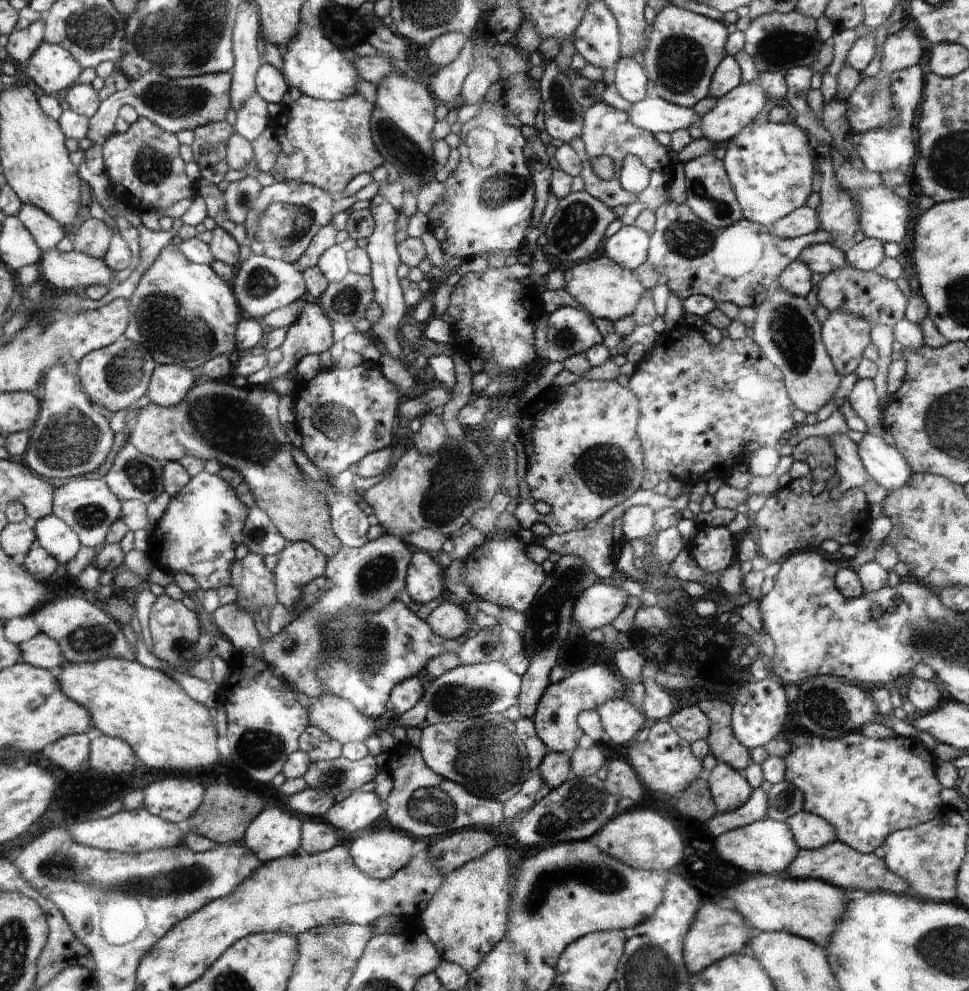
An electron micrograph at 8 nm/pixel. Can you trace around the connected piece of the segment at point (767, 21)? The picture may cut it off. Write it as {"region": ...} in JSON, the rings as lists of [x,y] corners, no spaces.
{"region":[[[798,10],[790,13],[769,13],[751,20],[745,34],[744,51],[753,57],[757,70],[786,74],[795,67],[812,67],[817,62],[824,41],[816,28],[817,20]]]}

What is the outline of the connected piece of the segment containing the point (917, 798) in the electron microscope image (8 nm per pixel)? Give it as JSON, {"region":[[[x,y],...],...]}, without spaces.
{"region":[[[796,734],[790,752],[783,758],[785,779],[804,794],[803,811],[816,814],[833,824],[837,840],[861,853],[878,852],[887,838],[898,830],[912,828],[933,820],[940,808],[942,786],[934,776],[934,758],[924,748],[916,752],[916,742],[894,736],[888,740],[872,739],[862,734],[848,734],[838,739],[820,739],[815,735]]]}

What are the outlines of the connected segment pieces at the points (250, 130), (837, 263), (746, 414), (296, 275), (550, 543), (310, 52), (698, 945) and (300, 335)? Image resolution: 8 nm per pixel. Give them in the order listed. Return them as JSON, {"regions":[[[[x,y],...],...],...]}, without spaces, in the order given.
{"regions":[[[[256,92],[248,96],[243,106],[236,110],[234,130],[250,144],[272,123],[267,106],[268,103]]],[[[832,243],[813,245],[802,252],[800,258],[812,273],[827,276],[830,272],[839,270],[848,264],[844,252]]],[[[677,326],[670,330],[664,331],[661,336],[657,336],[656,344],[651,348],[646,356],[638,363],[635,374],[631,377],[631,385],[629,388],[637,394],[637,398],[641,402],[640,422],[638,422],[638,434],[642,434],[642,446],[646,446],[646,470],[654,470],[654,472],[668,472],[674,478],[680,478],[684,484],[694,486],[700,480],[709,482],[718,479],[720,476],[730,476],[734,472],[734,468],[740,462],[740,456],[744,452],[744,448],[752,442],[758,444],[759,447],[774,447],[774,444],[780,440],[780,436],[790,430],[794,426],[795,420],[792,420],[792,412],[794,412],[795,404],[789,398],[788,389],[785,387],[784,376],[781,371],[765,358],[764,352],[754,343],[752,338],[740,338],[740,340],[732,340],[732,338],[723,338],[718,345],[712,345],[705,340],[700,329],[691,329],[689,327]]],[[[252,253],[245,263],[236,269],[232,281],[233,290],[244,311],[244,316],[254,319],[264,317],[277,309],[292,305],[301,297],[307,296],[308,288],[305,286],[304,274],[294,263],[281,259],[260,257]]],[[[636,490],[628,500],[624,500],[622,504],[614,506],[614,510],[610,510],[610,514],[605,513],[602,518],[598,520],[598,524],[594,526],[588,526],[585,530],[576,530],[563,534],[552,534],[548,537],[541,538],[541,546],[546,548],[550,553],[557,552],[563,559],[568,555],[577,555],[585,560],[587,567],[591,567],[594,572],[601,576],[601,578],[608,578],[614,574],[616,570],[616,560],[622,552],[622,546],[624,546],[624,534],[622,534],[622,526],[620,526],[620,518],[622,514],[626,513],[632,507],[632,504],[648,504],[652,506],[654,510],[662,511],[666,509],[666,506],[674,506],[674,509],[681,511],[683,508],[687,508],[688,496],[680,495],[676,500],[670,500],[667,496],[658,496],[650,490]]],[[[319,28],[303,29],[282,53],[283,66],[280,69],[288,86],[296,88],[301,95],[324,101],[345,100],[356,93],[357,79],[360,78],[352,61],[326,39]]],[[[706,902],[697,911],[697,915],[693,919],[692,929],[685,937],[683,958],[689,974],[696,975],[733,953],[744,952],[744,947],[749,942],[749,937],[755,934],[758,934],[758,930],[746,926],[741,915],[730,908],[729,904],[724,908],[722,906],[718,908],[716,904]]],[[[308,299],[303,314],[290,326],[279,347],[282,360],[276,365],[276,376],[286,378],[305,356],[334,350],[334,325],[319,302]]]]}

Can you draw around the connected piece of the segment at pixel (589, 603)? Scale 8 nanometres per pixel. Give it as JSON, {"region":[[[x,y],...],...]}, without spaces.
{"region":[[[598,582],[588,588],[575,610],[574,619],[581,628],[602,629],[627,606],[630,594],[623,587]]]}

